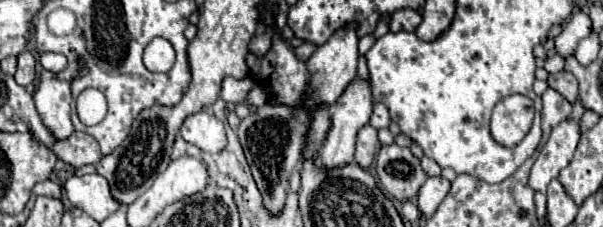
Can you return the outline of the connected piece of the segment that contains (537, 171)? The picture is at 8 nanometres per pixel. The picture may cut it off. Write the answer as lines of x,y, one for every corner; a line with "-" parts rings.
576,100
572,114
552,130
546,146
540,150
536,162
530,170
530,188
532,190
546,192
550,180
556,178
558,172
570,164
576,144
580,140
578,122
580,122
582,114
584,114
584,106
580,100

